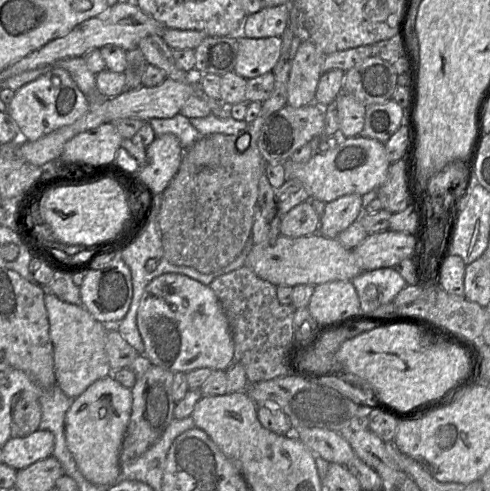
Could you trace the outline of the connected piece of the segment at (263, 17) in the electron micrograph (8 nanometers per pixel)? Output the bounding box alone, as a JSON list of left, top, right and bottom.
[241,4,289,39]

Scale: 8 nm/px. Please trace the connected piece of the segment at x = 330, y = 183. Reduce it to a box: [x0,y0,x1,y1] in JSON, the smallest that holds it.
[284,135,391,203]

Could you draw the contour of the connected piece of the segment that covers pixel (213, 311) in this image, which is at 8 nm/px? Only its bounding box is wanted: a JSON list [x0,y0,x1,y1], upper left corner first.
[136,273,234,373]

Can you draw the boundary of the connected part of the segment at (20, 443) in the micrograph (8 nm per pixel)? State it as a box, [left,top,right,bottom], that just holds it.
[2,430,55,470]

